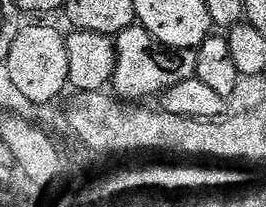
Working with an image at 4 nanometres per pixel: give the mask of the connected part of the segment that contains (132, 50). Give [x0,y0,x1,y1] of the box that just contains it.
[111,24,196,104]

